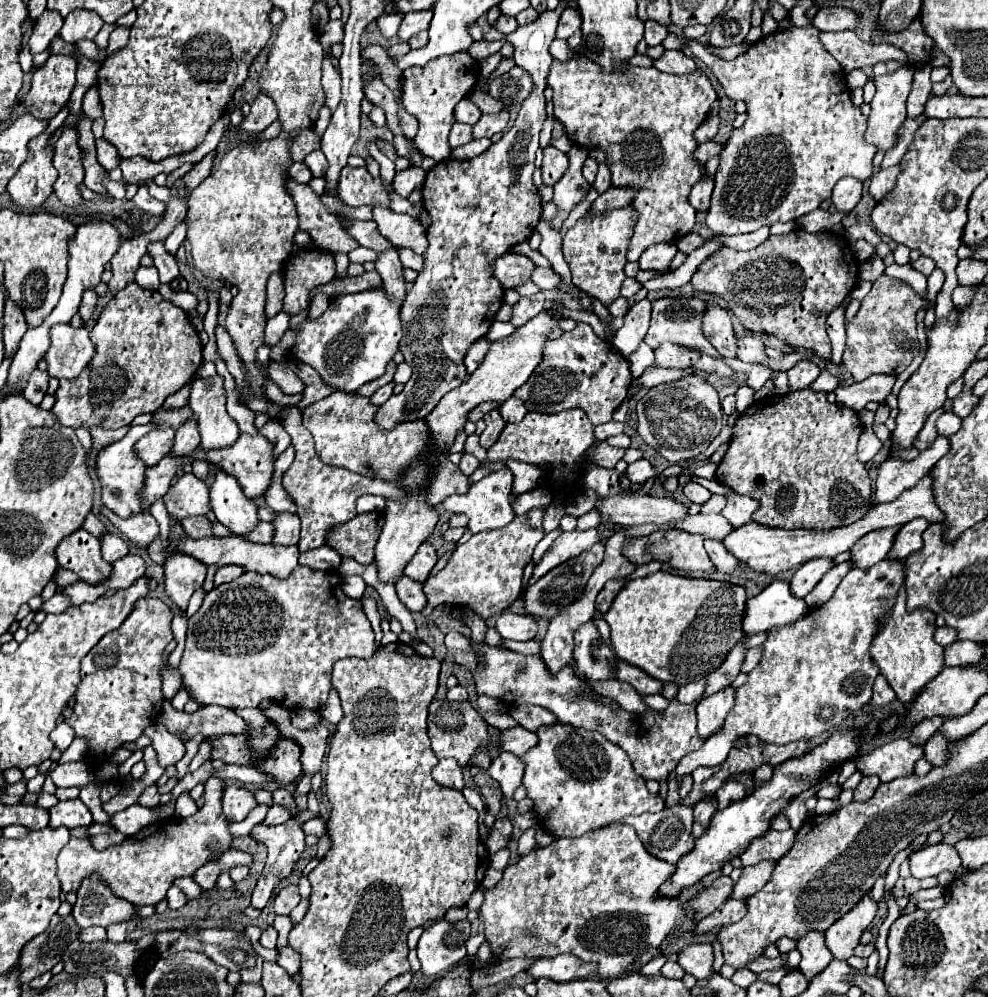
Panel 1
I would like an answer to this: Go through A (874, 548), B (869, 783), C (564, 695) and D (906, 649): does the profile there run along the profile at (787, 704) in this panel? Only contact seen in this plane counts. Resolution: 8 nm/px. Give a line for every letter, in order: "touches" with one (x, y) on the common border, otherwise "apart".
A: touches (871, 566)
B: apart
C: touches (689, 753)
D: touches (879, 630)

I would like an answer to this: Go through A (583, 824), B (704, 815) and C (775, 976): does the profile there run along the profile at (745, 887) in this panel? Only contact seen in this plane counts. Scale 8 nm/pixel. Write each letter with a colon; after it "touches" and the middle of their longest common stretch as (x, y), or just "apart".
A: apart
B: apart
C: apart

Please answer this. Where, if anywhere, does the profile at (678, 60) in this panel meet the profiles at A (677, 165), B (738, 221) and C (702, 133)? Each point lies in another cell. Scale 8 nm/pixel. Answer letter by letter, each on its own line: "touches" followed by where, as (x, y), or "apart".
A: touches (674, 73)
B: touches (674, 48)
C: apart

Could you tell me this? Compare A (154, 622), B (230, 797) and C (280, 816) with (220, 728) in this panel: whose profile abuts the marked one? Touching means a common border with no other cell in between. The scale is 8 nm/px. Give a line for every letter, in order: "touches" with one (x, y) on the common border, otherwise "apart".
A: touches (159, 710)
B: apart
C: apart

